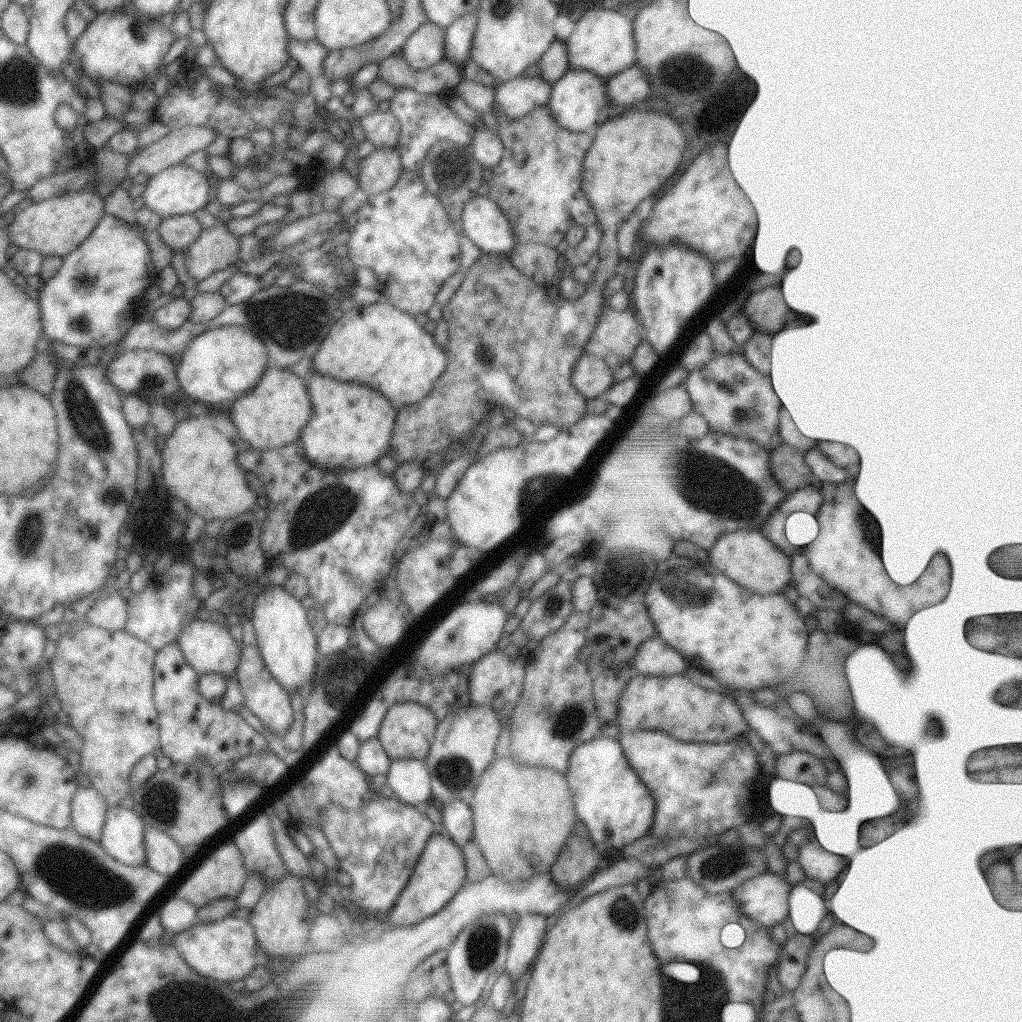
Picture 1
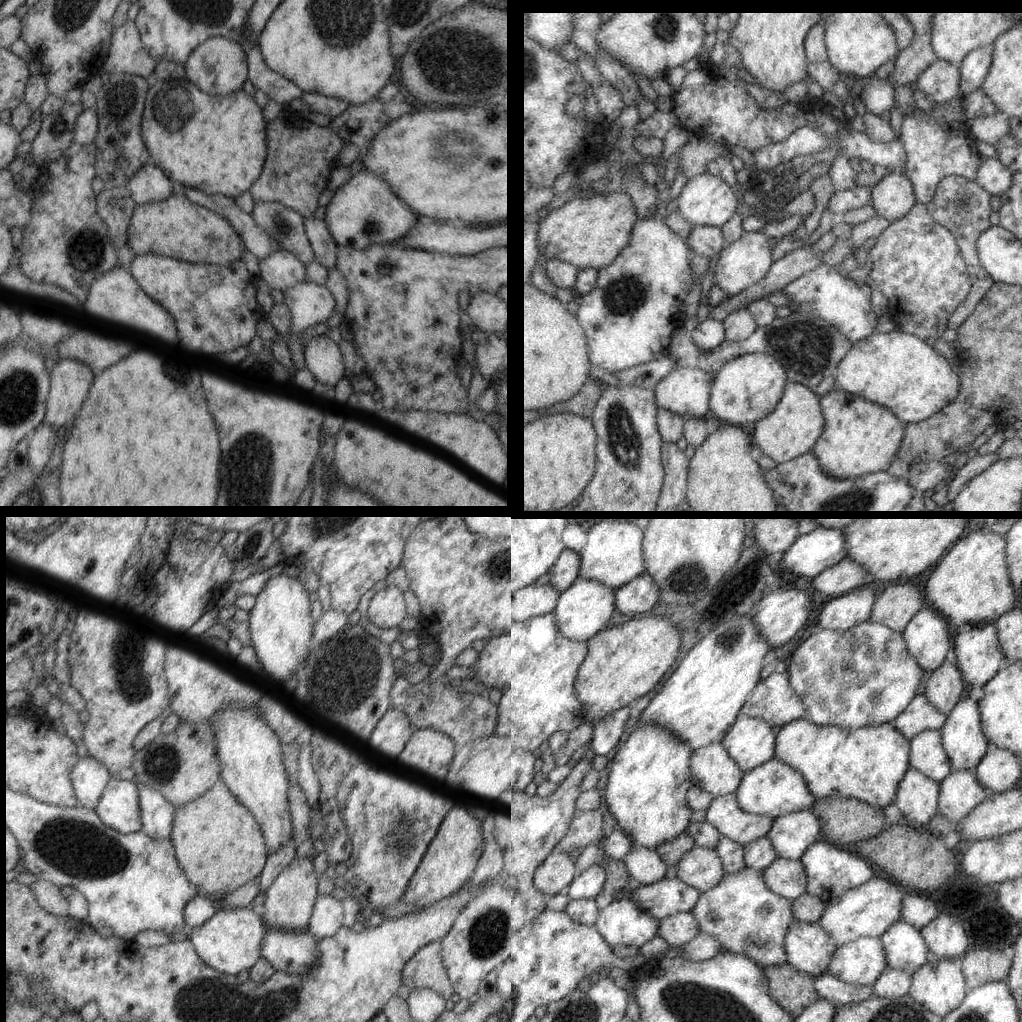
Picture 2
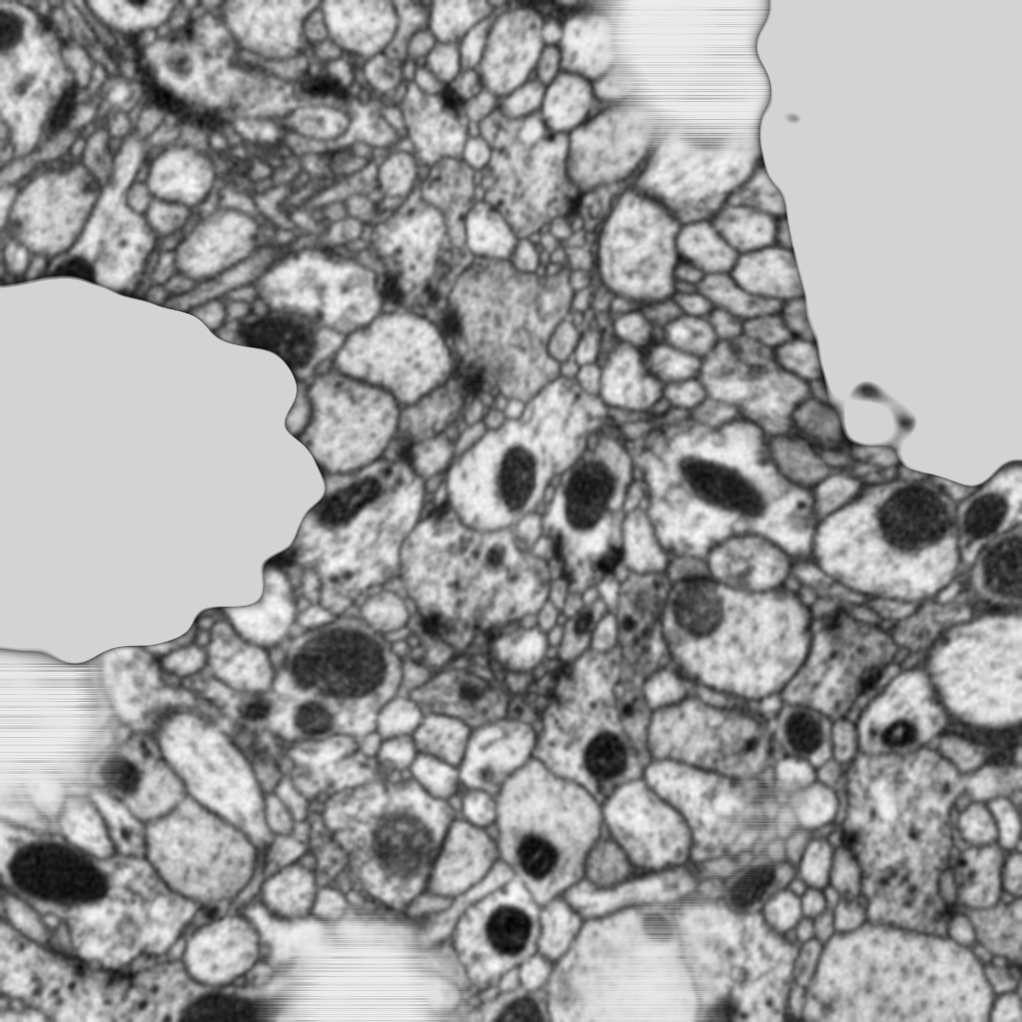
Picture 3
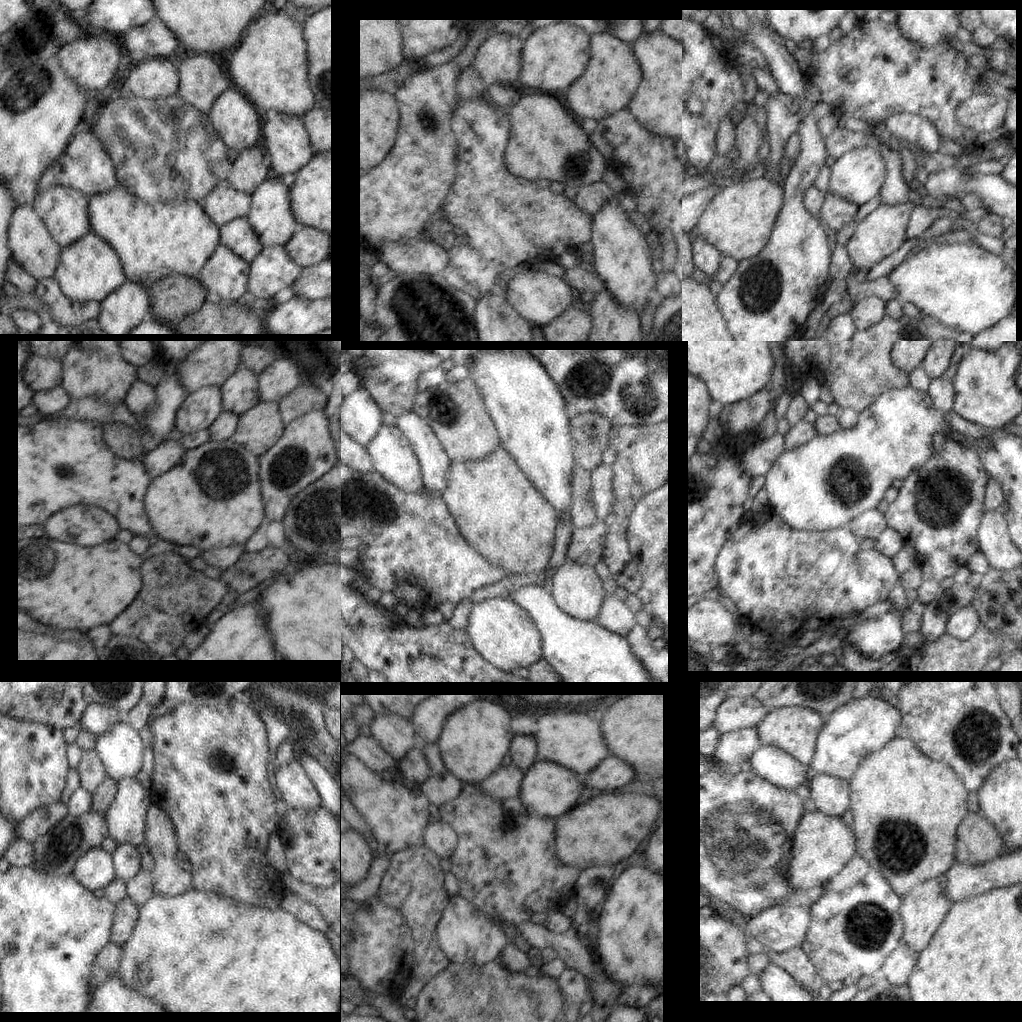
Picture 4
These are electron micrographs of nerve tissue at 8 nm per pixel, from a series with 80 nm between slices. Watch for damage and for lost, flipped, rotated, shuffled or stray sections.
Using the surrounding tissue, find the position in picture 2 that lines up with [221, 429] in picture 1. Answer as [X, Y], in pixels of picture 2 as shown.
[746, 448]

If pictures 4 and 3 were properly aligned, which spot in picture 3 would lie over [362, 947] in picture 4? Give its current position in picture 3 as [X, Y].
[402, 249]

